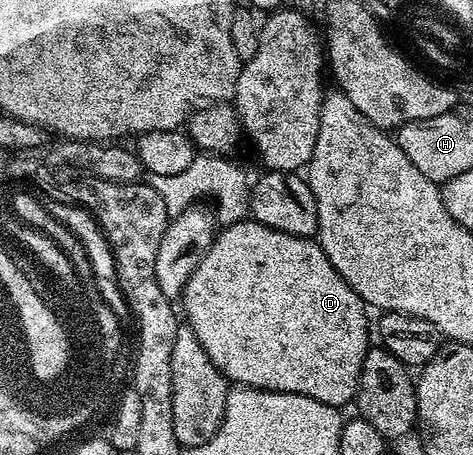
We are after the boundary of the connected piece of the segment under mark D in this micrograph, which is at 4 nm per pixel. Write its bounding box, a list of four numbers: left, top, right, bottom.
[181,219,369,407]

